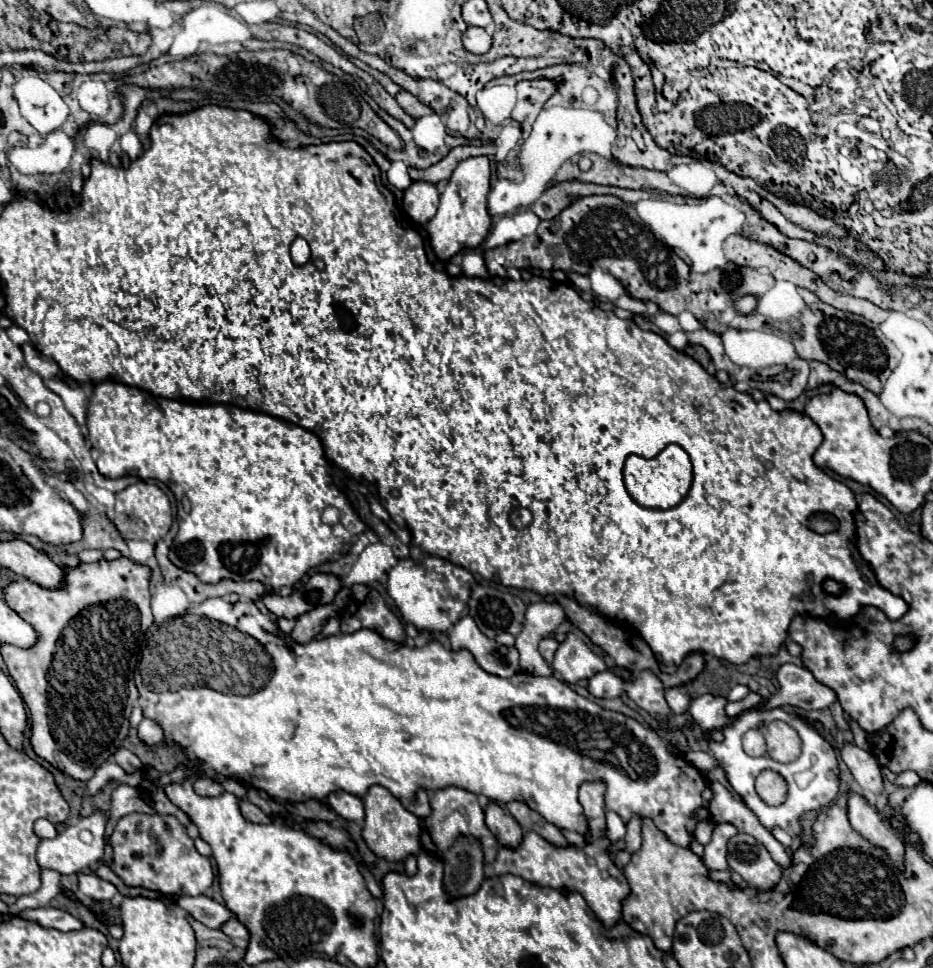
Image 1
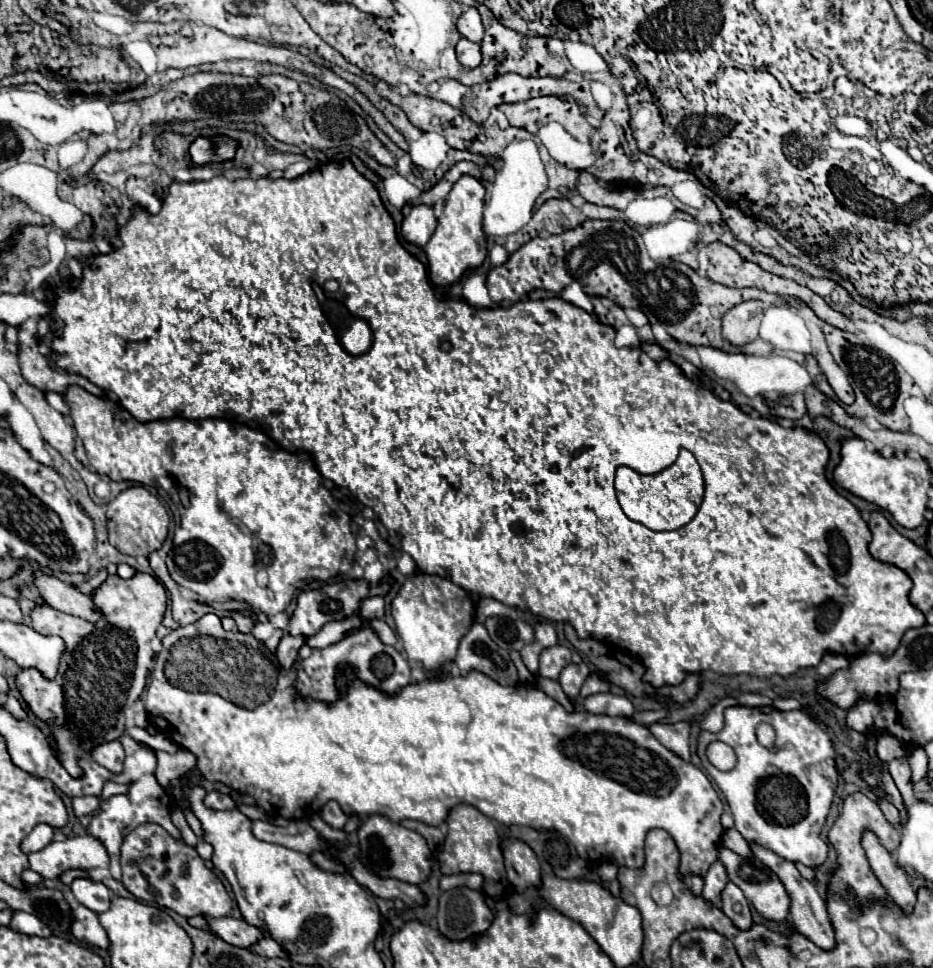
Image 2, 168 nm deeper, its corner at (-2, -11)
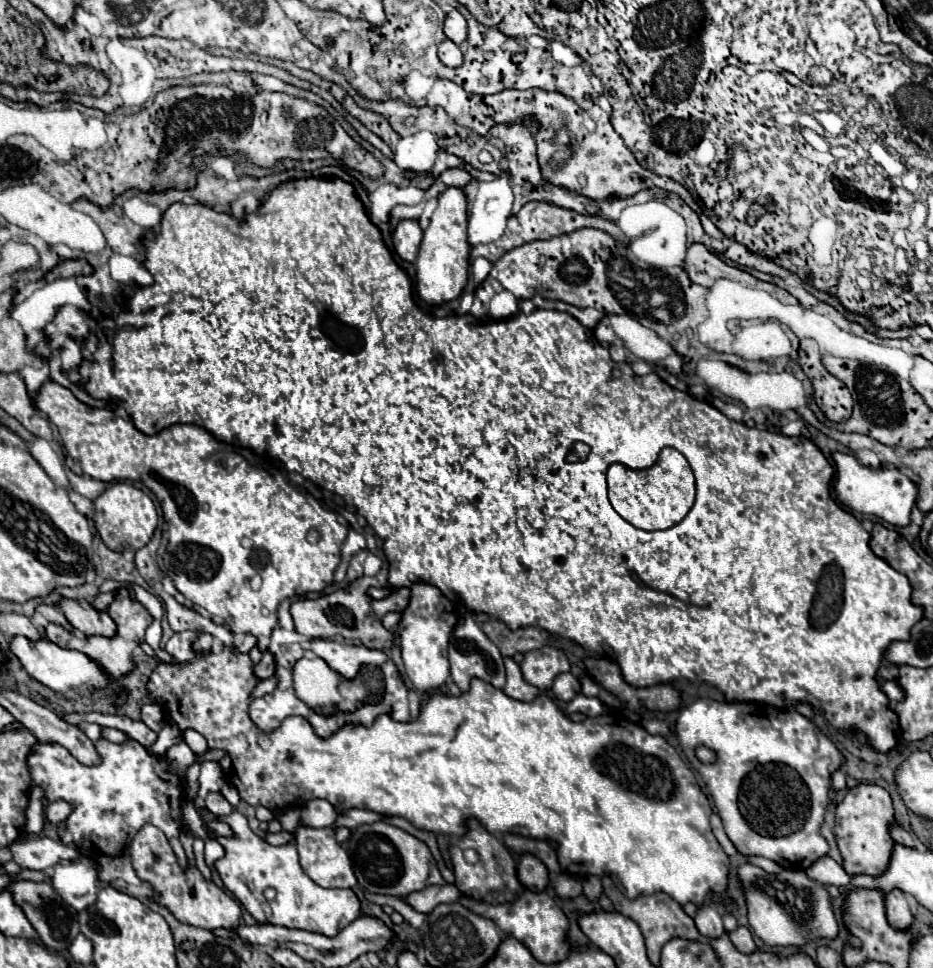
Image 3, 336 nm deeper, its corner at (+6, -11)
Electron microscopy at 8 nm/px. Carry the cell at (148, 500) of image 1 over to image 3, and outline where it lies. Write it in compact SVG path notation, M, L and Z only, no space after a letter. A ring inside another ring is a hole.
M116 482L110 488L106 488L96 500L96 530L102 536L104 544L114 550L114 552L122 552L122 544L126 548L138 550L142 546L146 546L158 526L158 514L154 508L154 502L136 486L132 486L130 482Z

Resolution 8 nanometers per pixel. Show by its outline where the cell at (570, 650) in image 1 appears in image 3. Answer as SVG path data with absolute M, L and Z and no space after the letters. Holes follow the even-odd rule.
M564 672L562 676L556 676L554 686L552 686L552 694L558 700L570 702L578 692L580 692L580 682L578 682L576 676L572 676L570 672Z

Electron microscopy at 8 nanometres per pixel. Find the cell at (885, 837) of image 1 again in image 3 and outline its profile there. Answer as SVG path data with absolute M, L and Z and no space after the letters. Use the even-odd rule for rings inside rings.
M894 890L886 894L886 916L888 916L890 926L896 930L908 930L912 926L914 918L902 892Z

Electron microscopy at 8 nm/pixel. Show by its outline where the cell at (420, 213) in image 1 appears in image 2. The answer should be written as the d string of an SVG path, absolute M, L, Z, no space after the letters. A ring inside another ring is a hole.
M416 204L410 208L408 216L404 218L404 222L400 226L400 234L408 242L412 242L416 246L424 246L430 240L430 236L434 234L436 224L438 224L438 220L436 220L432 208L426 204Z

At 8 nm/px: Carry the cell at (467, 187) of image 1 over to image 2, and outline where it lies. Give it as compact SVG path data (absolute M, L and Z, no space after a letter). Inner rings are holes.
M462 176L450 190L442 216L438 218L438 228L432 234L430 242L426 244L426 258L428 258L428 270L434 284L448 286L462 278L464 272L478 268L486 254L488 254L488 242L486 234L482 230L482 210L484 210L484 194L486 188L482 182L474 176Z

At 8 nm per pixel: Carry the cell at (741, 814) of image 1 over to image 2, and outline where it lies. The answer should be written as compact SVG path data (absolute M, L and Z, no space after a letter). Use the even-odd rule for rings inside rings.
M750 842L750 850L754 852L756 858L760 858L778 878L780 882L784 884L788 896L790 896L790 914L792 914L792 922L796 926L796 930L800 934L804 934L806 938L814 940L816 946L824 948L824 950L830 950L834 948L834 932L832 932L832 926L830 926L830 920L828 920L828 914L826 914L826 902L820 898L820 894L816 892L814 884L806 878L800 876L800 872L796 870L794 862L788 862L788 860L782 860L778 854L770 852L768 848L756 844L756 842Z

